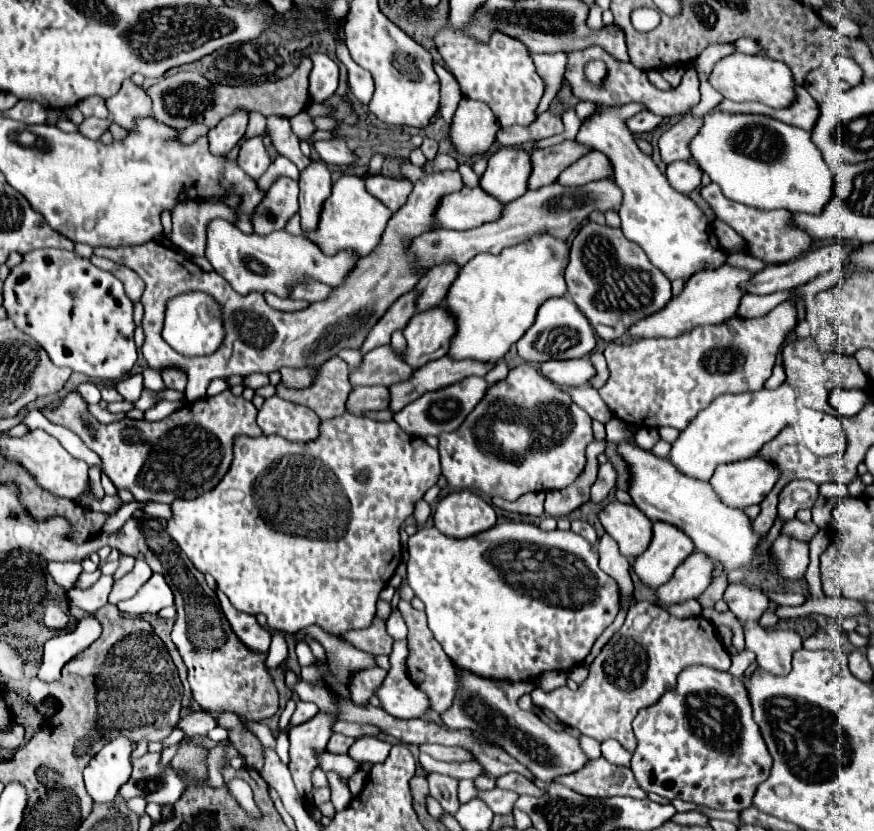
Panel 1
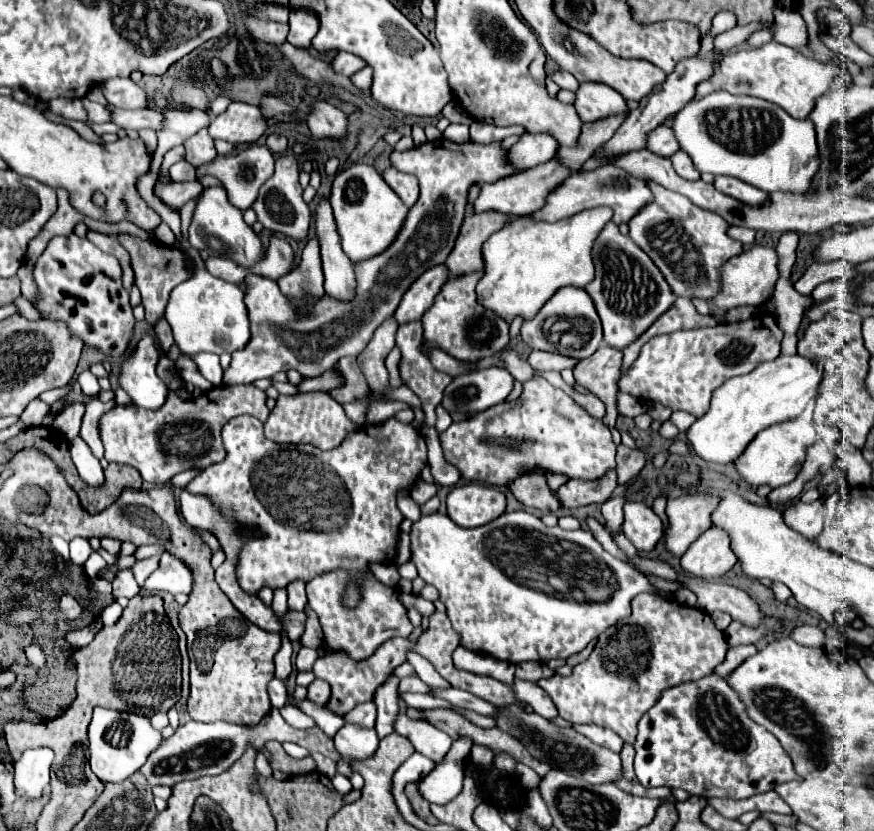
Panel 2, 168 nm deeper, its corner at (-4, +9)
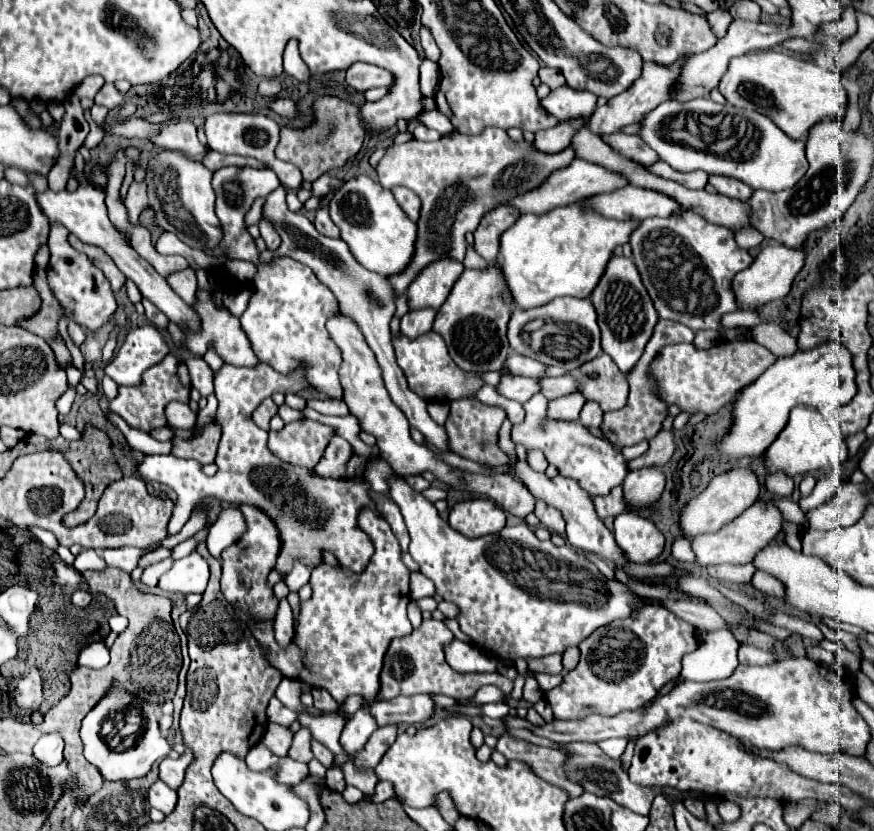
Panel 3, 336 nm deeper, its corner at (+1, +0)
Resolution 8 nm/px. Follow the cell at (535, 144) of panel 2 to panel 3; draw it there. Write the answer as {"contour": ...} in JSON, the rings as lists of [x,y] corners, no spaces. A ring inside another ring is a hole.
{"contour":[[[561,120],[559,126],[541,130],[535,134],[535,148],[539,148],[541,152],[561,152],[563,148],[567,148],[571,144],[573,134],[577,134],[577,130],[581,130],[587,124],[585,120]]]}

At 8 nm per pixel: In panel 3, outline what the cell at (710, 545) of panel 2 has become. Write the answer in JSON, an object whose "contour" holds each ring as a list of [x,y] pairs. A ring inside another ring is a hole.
{"contour":[[[757,500],[751,508],[747,508],[739,518],[733,520],[733,524],[723,526],[719,532],[707,532],[701,536],[695,536],[691,540],[693,552],[697,556],[697,564],[701,568],[715,566],[715,564],[747,564],[751,562],[759,550],[763,550],[783,528],[783,514],[775,506],[775,500]]]}

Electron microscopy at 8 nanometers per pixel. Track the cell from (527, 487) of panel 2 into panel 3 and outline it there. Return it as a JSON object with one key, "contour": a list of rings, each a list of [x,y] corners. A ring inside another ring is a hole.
{"contour":[[[537,502],[535,508],[535,516],[541,520],[541,524],[549,530],[549,532],[557,532],[561,536],[565,536],[565,520],[561,516],[561,512],[545,502]]]}

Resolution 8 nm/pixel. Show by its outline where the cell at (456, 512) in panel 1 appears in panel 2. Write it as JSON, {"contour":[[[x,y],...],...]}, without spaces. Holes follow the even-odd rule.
{"contour":[[[468,483],[454,487],[446,497],[448,517],[460,527],[480,527],[496,517],[500,517],[506,509],[506,499],[500,491],[480,485]]]}

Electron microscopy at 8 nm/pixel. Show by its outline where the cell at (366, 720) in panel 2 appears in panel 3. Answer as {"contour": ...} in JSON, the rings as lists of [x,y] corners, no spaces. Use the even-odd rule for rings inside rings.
{"contour":[[[399,696],[393,700],[381,700],[377,704],[373,704],[371,714],[375,716],[379,726],[387,726],[387,724],[419,724],[429,720],[435,714],[435,700],[431,696]]]}

